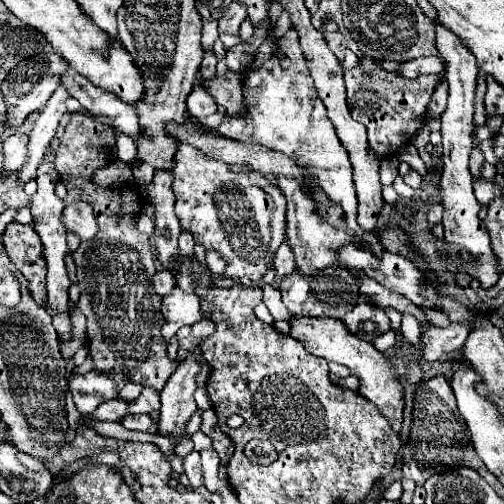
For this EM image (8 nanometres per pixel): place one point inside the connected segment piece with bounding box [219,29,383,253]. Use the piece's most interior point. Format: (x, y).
(285, 114)

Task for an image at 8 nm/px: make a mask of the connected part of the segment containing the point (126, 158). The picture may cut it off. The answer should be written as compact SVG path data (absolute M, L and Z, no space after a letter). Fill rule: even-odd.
M117 133L117 153L115 157L127 165L135 165L139 161L137 157L137 143L131 137L125 137L123 133Z

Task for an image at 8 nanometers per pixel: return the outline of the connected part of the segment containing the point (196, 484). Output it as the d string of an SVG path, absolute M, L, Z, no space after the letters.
M191 451L185 459L185 475L191 481L191 489L201 489L203 487L203 473L201 473L201 455L197 451Z

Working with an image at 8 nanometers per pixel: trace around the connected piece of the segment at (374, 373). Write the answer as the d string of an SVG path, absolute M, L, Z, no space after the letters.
M291 315L289 325L291 325L293 337L297 341L301 341L305 345L305 349L309 349L309 353L323 357L327 361L333 361L333 363L347 365L351 369L351 375L357 375L361 379L359 393L363 397L367 397L369 401L373 401L379 407L381 415L391 423L393 431L399 433L401 421L403 421L403 387L397 383L395 371L391 369L391 363L387 357L383 357L369 341L363 341L363 339L355 337L353 333L349 333L341 319L333 319L333 317L315 317L313 319L313 317Z

